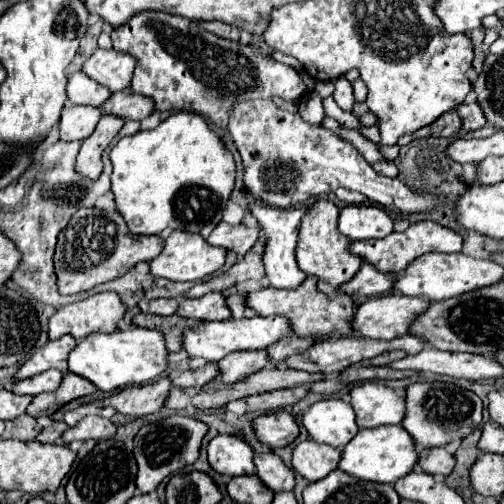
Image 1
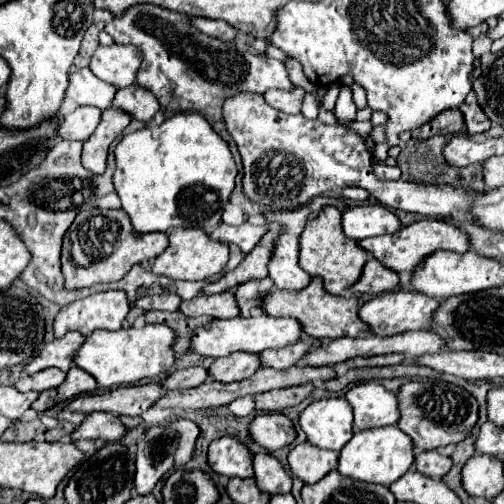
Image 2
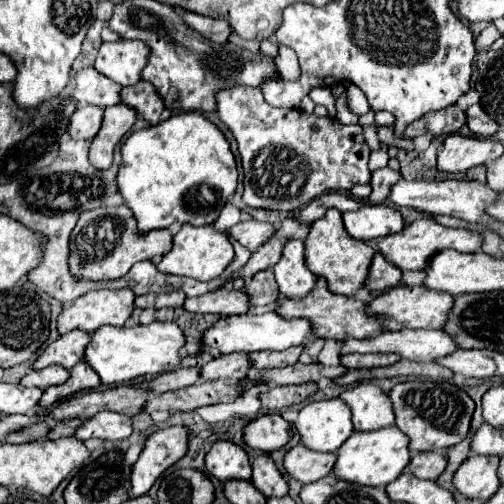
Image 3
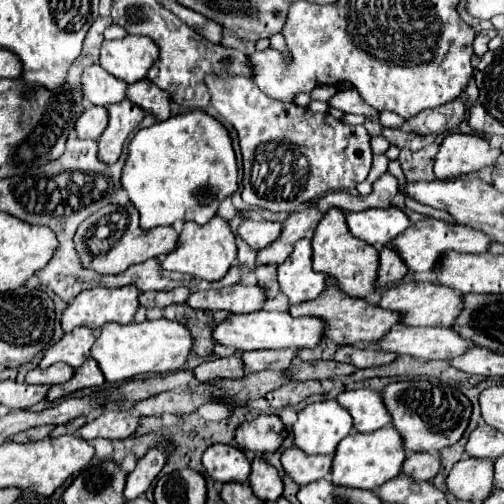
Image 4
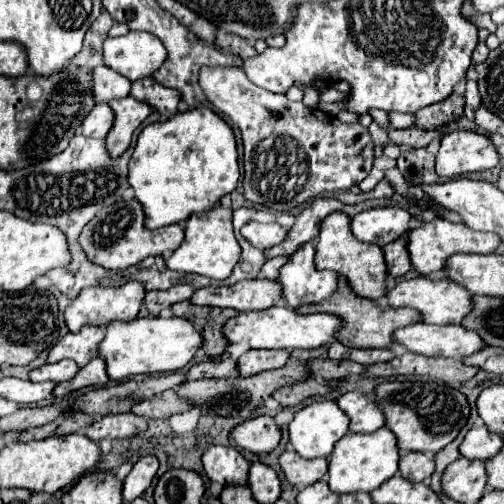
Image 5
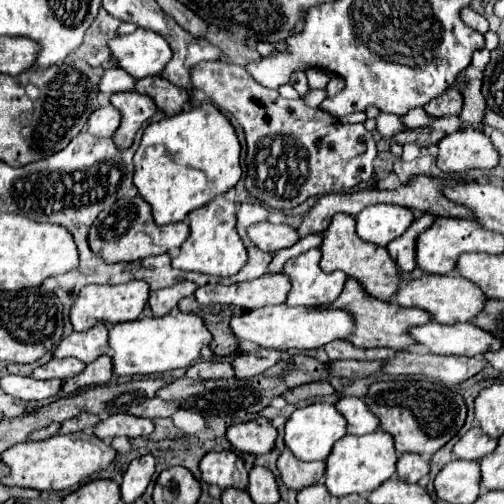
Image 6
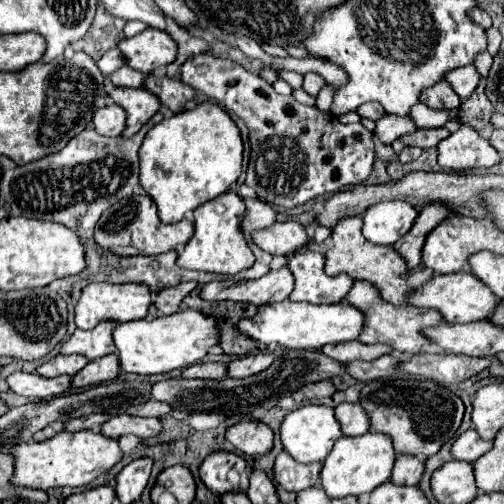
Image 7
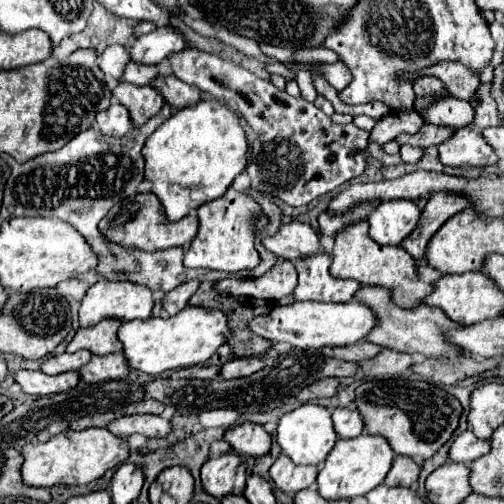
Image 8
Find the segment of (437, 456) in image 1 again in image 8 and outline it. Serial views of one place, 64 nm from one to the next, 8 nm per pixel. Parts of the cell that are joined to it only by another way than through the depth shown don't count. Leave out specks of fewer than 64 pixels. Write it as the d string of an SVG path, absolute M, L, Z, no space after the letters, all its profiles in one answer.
M394 456L392 468L390 468L384 484L410 488L410 486L416 484L420 470L422 470L422 466L414 458L410 458L410 456Z

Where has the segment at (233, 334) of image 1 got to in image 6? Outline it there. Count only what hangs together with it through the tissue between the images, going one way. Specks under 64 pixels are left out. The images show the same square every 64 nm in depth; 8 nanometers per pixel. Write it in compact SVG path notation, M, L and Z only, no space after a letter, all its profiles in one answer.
M288 304L256 308L242 316L234 316L230 320L230 330L240 342L250 340L262 348L274 348L274 350L322 348L332 340L344 340L344 336L348 336L352 328L354 328L354 320L344 310L318 310L318 308L306 308L306 306L292 308Z

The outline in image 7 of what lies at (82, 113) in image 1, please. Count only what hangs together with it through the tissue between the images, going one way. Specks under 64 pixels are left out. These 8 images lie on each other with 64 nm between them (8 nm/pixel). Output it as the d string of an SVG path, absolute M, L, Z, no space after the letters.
M108 104L100 110L94 112L94 118L92 118L92 128L102 134L102 136L120 136L122 130L126 126L126 114L120 106L116 104Z

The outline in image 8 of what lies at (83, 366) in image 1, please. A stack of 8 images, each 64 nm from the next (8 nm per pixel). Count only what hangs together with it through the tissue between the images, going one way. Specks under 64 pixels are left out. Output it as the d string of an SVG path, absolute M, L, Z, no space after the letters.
M188 306L176 316L130 320L122 322L118 328L118 340L122 342L122 352L132 370L146 374L162 374L166 370L188 368L194 364L206 364L208 358L222 346L230 336L226 316L218 310Z

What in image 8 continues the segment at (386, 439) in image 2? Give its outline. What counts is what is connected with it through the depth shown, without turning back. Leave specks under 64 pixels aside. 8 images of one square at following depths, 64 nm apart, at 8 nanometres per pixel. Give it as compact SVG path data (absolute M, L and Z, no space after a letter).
M360 434L358 438L338 440L332 452L326 458L324 468L318 472L318 492L326 500L340 500L340 498L356 498L368 494L372 488L384 482L390 466L394 460L394 452L384 436L376 434Z

